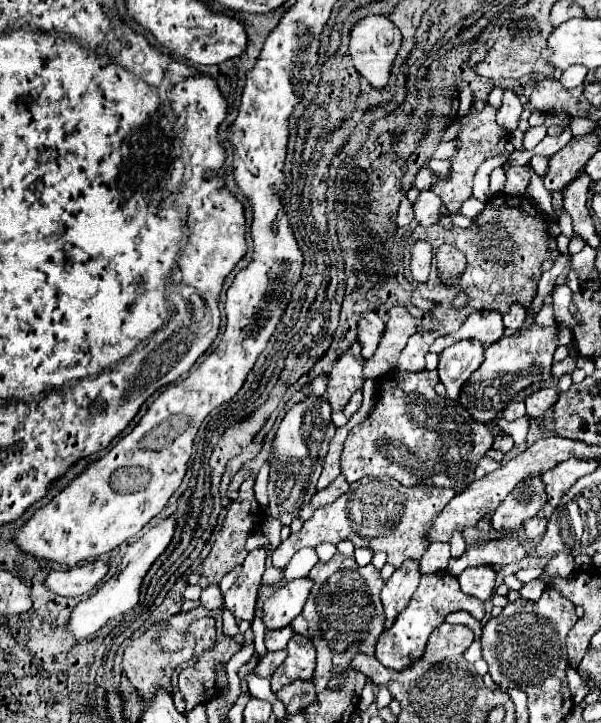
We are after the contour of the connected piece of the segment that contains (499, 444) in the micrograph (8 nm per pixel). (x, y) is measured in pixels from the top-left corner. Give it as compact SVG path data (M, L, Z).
M487 423L487 429L491 429L493 433L495 433L495 443L493 443L493 449L499 449L499 451L509 451L513 447L513 439L505 433L505 431L501 431L497 425L493 425L493 423Z

